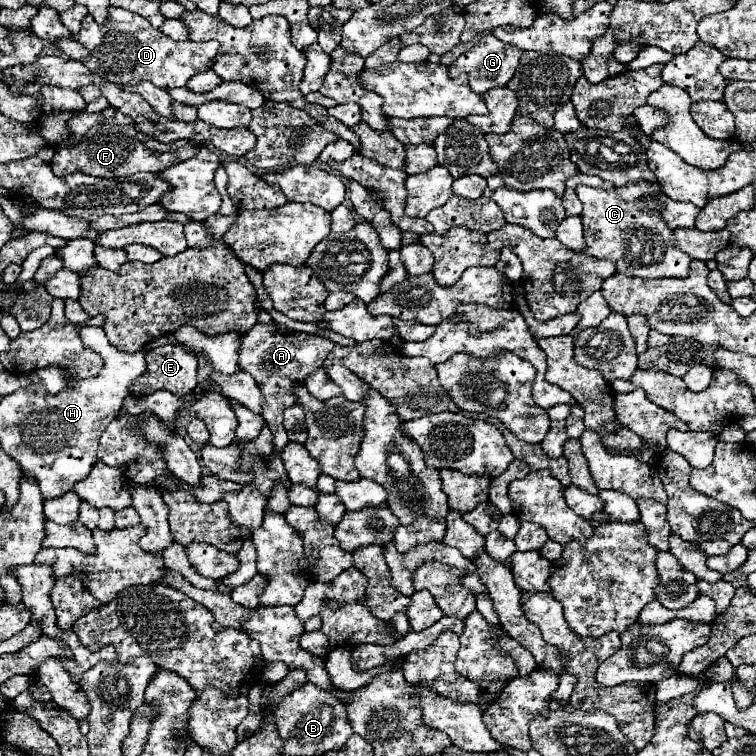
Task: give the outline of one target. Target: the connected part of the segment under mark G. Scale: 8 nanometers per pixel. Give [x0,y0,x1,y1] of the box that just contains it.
[449,35,521,95]

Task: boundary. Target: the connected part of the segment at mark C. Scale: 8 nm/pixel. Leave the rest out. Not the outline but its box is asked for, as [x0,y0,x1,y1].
[577,181,693,279]

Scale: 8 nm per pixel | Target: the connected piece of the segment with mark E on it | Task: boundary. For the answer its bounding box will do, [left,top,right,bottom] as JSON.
[131,345,197,395]

